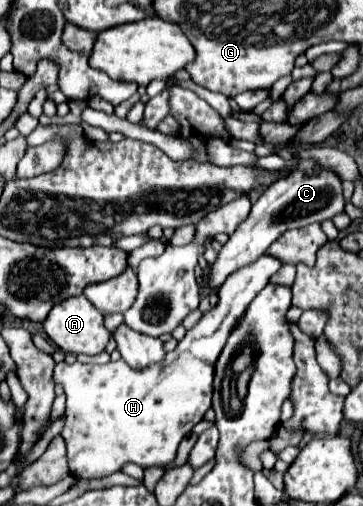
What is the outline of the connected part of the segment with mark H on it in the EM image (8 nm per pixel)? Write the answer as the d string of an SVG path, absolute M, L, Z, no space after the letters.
M263 254L263 258L257 258L253 264L233 272L225 284L219 288L217 304L201 316L201 320L185 334L185 338L177 344L173 352L169 352L159 364L153 364L145 370L133 370L123 360L109 362L103 366L93 364L81 364L81 362L59 362L55 366L53 382L63 386L63 392L67 396L65 406L65 424L61 430L61 436L67 444L67 458L69 458L69 470L77 478L103 478L113 472L121 472L121 468L127 462L139 464L141 468L169 466L175 456L179 442L193 430L197 422L203 420L205 412L211 408L211 394L213 394L213 372L215 362L235 326L235 322L243 316L251 300L265 288L269 278L281 268L281 262L277 258L271 258Z

